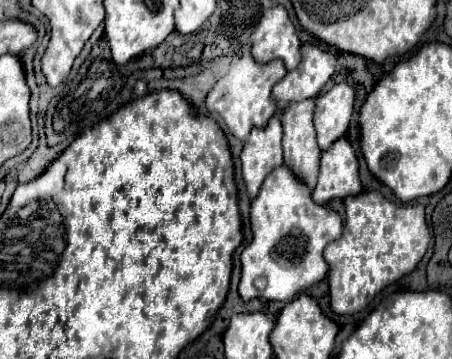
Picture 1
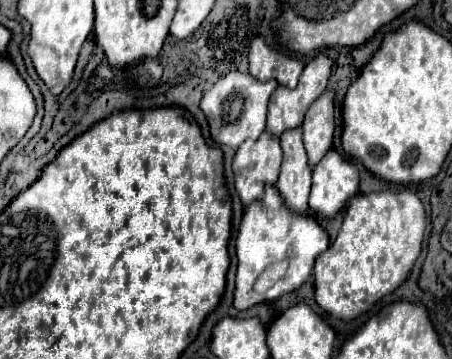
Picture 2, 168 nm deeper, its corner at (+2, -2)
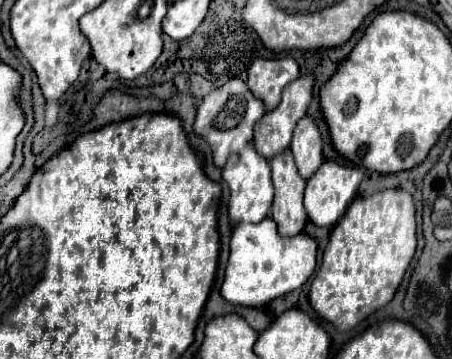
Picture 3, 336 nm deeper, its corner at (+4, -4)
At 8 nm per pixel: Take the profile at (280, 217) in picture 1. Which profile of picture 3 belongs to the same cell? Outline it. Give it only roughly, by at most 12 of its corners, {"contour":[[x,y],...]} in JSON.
{"contour":[[266,216],[236,224],[230,304],[260,308],[316,268],[312,236],[280,236]]}

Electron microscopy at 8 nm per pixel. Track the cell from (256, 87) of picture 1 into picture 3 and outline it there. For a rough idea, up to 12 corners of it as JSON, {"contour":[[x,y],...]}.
{"contour":[[232,78],[200,104],[194,130],[214,164],[252,140],[266,112],[246,82]]}

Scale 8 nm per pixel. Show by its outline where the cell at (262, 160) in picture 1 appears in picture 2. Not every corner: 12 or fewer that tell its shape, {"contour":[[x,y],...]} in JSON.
{"contour":[[262,132],[234,154],[244,206],[278,182],[280,140]]}

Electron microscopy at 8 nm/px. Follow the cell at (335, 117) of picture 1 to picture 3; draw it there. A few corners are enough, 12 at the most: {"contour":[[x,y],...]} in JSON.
{"contour":[[306,114],[290,148],[302,178],[324,162],[322,134]]}

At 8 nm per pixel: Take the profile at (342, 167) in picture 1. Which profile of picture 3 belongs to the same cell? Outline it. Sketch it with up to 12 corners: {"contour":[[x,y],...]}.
{"contour":[[326,162],[308,178],[304,206],[332,228],[356,198],[362,170]]}

